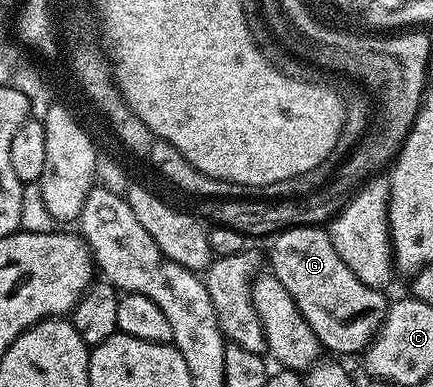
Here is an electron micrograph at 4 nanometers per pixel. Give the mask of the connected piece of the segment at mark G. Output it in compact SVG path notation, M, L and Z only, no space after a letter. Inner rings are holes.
M307 225L282 229L275 234L272 243L270 272L282 287L286 287L321 346L336 353L363 354L380 330L389 298L384 298L377 286L362 283L362 279L342 263L327 228Z

